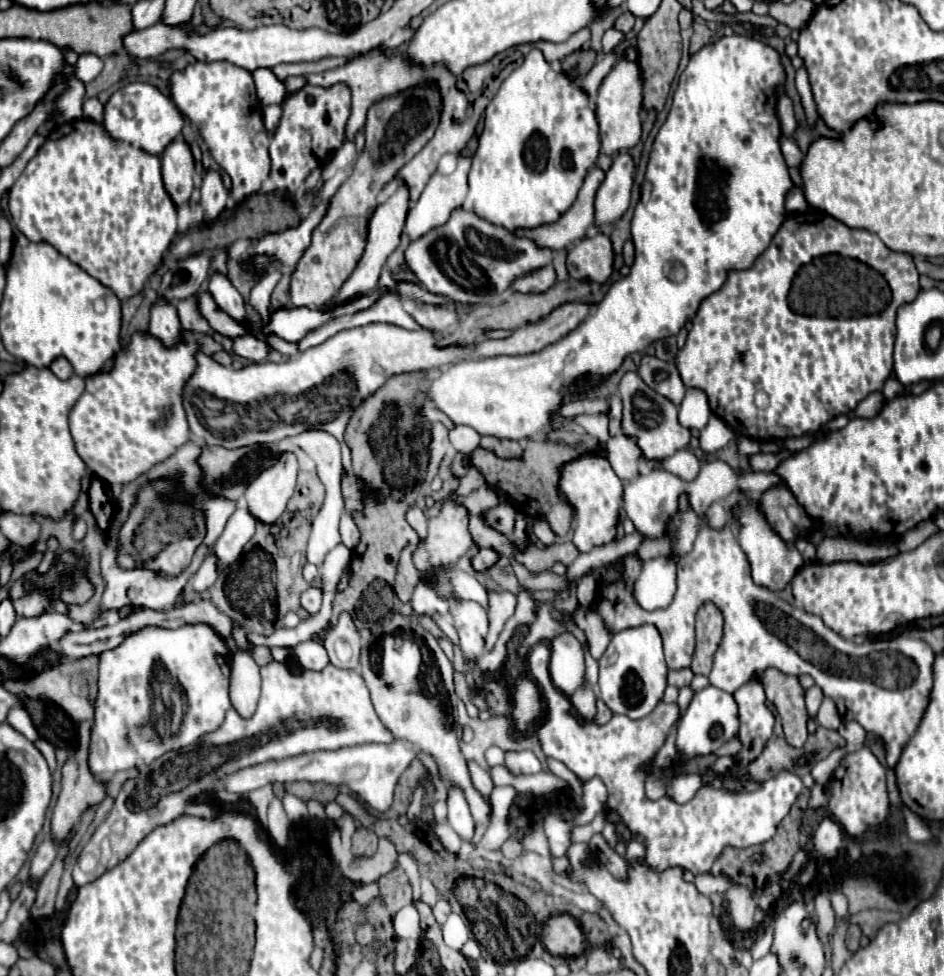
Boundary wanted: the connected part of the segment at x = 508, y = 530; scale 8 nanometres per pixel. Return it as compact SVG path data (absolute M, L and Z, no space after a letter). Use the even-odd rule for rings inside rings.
M499 503L497 507L485 511L485 525L487 527L493 527L505 535L511 535L513 529L515 529L515 517L517 517L517 511L515 507L511 507L509 503Z

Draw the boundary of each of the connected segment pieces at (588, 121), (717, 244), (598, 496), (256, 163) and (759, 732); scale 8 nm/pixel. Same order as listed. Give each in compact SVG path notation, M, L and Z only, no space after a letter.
M531 49L521 67L517 67L499 87L493 101L485 111L485 131L479 137L477 153L473 155L473 167L469 173L469 189L475 195L475 213L509 231L533 229L545 223L555 223L565 213L587 175L595 165L601 149L599 123L591 107L589 95L575 85L563 71L549 79L549 61L541 49Z
M749 35L721 37L719 41L699 49L697 53L693 53L687 69L679 77L679 85L677 85L677 91L673 95L673 107L669 111L669 117L667 117L665 125L659 129L659 133L655 137L653 151L651 151L649 163L647 163L645 181L641 186L641 197L637 207L635 207L633 221L631 221L631 235L633 235L633 243L635 243L635 261L631 265L631 273L627 277L615 281L611 285L609 293L605 295L605 299L589 313L589 317L575 331L571 331L567 337L563 337L555 345L549 345L541 353L531 353L531 355L499 356L459 361L455 365L449 365L447 369L439 371L437 377L429 379L427 387L421 389L423 395L431 403L435 403L437 409L443 411L455 425L469 425L469 427L477 429L481 435L507 437L507 439L515 439L515 441L521 441L525 437L543 437L543 433L547 433L547 429L551 429L549 427L549 415L559 409L559 405L561 405L561 401L567 393L575 391L575 387L573 387L575 379L579 381L587 373L595 375L597 379L603 379L609 373L613 373L623 363L623 359L627 355L631 355L635 351L643 351L649 343L653 343L657 339L667 339L667 337L677 335L685 327L685 323L695 317L695 313L699 311L701 301L705 297L709 297L711 293L719 291L725 285L729 271L749 269L755 263L755 259L769 247L773 235L777 233L779 225L785 219L785 195L793 187L793 181L787 173L787 165L785 165L781 149L779 149L781 127L779 127L779 119L777 119L777 113L775 113L777 89L783 85L783 81L785 81L785 71L781 67L779 53L775 49L771 49L769 45L765 45L763 41L753 39Z
M599 445L593 453L585 453L565 463L557 485L559 497L573 511L573 543L579 551L591 551L593 547L611 543L615 539L615 521L621 507L623 481L617 477L603 451L605 445Z
M227 61L191 63L185 71L173 71L169 77L173 103L201 131L213 159L233 181L233 199L241 201L257 191L269 173L267 131L261 119L261 105L255 99L253 77L247 69Z
M749 681L745 687L739 687L735 693L735 703L739 707L739 739L743 751L735 755L733 775L739 775L745 763L753 761L773 731L773 715L765 707L765 691L759 681Z

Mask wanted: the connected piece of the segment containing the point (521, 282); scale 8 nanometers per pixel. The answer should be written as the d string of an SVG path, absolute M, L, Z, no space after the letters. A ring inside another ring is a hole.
M549 263L541 269L535 269L531 273L517 277L509 289L521 291L521 293L541 293L541 291L547 291L553 283L555 283L555 271L553 271L553 265Z

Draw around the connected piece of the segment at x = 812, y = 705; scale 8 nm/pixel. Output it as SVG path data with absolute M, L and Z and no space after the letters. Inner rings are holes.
M813 685L811 689L807 689L807 693L805 693L805 703L807 703L807 711L809 711L811 719L817 715L823 697L825 697L825 695L823 695L823 691L821 691L817 685Z

